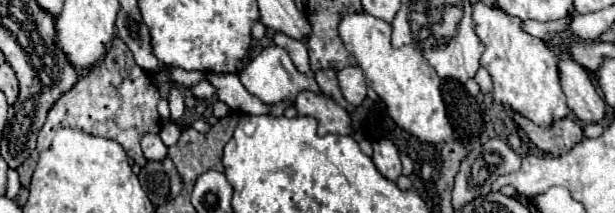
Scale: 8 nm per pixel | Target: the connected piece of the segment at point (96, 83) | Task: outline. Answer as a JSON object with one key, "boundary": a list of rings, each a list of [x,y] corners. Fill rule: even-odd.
{"boundary":[[[116,37],[110,43],[110,47],[106,49],[106,55],[94,67],[90,67],[78,79],[78,83],[70,91],[66,91],[54,103],[54,107],[50,109],[48,119],[42,127],[42,133],[38,135],[36,151],[18,167],[20,183],[24,187],[30,185],[30,177],[32,177],[32,171],[36,167],[36,157],[44,149],[48,149],[48,145],[52,141],[52,133],[62,129],[62,127],[78,127],[86,133],[106,137],[106,139],[114,139],[124,147],[126,155],[132,157],[136,165],[144,167],[146,157],[140,151],[140,139],[146,133],[158,133],[160,131],[162,119],[156,111],[158,99],[160,99],[160,93],[158,93],[154,81],[150,79],[150,75],[134,63],[134,57],[132,57],[130,49],[126,47],[126,43]]]}

